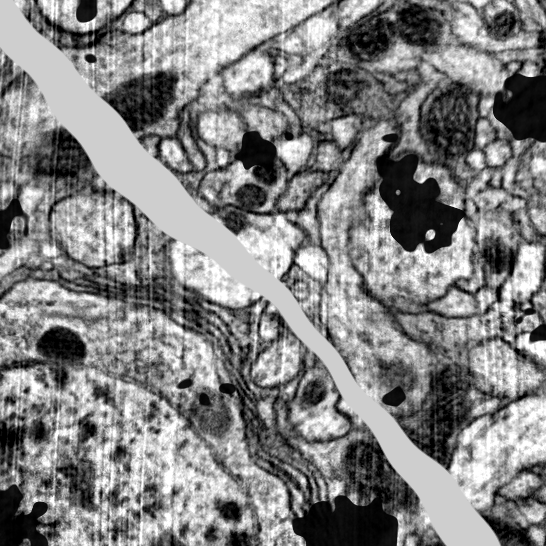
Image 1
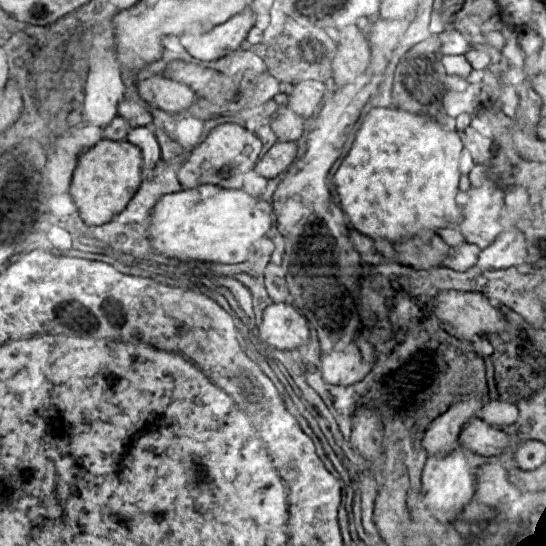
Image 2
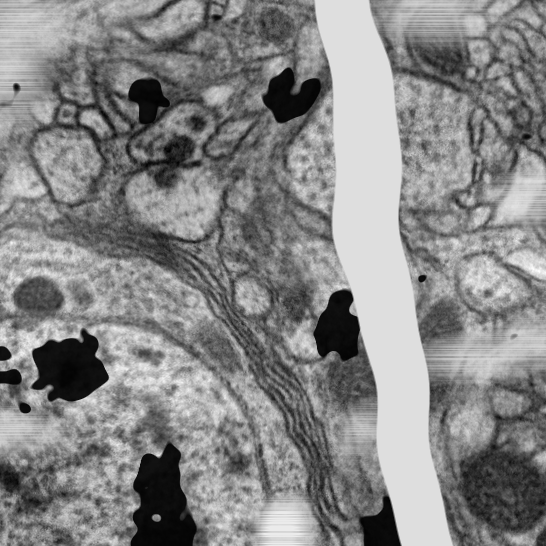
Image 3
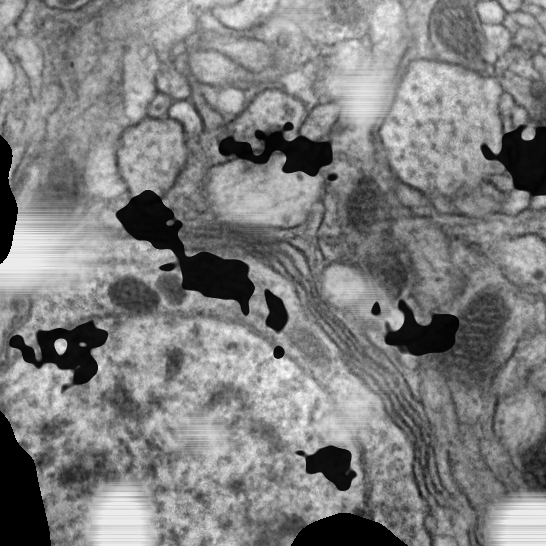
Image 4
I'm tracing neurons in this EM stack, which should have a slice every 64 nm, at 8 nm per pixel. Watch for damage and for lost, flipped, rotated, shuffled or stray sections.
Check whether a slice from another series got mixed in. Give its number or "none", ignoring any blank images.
none

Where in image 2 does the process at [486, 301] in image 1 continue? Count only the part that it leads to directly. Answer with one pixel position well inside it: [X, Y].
[460, 258]

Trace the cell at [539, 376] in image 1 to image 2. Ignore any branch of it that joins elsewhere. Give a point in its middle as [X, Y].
[465, 314]

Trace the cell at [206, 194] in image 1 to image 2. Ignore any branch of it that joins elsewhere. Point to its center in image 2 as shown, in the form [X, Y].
[223, 160]

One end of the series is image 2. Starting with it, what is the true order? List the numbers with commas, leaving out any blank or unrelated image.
2, 4, 3, 1

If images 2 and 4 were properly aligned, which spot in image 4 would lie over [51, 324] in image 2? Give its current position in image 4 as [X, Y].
[110, 306]

